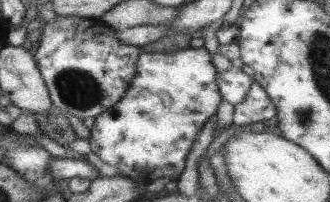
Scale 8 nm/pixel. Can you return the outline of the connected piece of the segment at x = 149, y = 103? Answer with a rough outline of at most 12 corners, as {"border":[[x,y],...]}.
{"border":[[204,47],[141,52],[91,151],[152,183],[184,171],[222,96]]}

